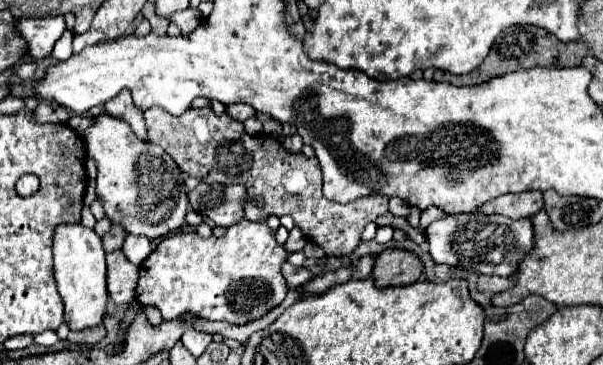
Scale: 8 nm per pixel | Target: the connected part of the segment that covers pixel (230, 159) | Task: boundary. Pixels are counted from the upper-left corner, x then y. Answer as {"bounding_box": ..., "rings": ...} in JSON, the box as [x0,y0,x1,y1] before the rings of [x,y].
{"bounding_box":[145,108,387,256],"rings":[[[149,108],[145,110],[145,122],[149,130],[149,142],[159,144],[175,162],[177,166],[187,172],[187,174],[197,174],[201,176],[207,184],[243,184],[247,190],[247,200],[253,196],[263,196],[265,198],[265,208],[257,208],[255,204],[245,202],[245,218],[253,222],[267,222],[269,216],[291,216],[295,220],[295,226],[303,232],[303,236],[317,246],[325,250],[327,256],[349,256],[355,246],[361,240],[361,232],[369,222],[375,222],[377,216],[387,214],[387,204],[385,196],[367,196],[359,198],[351,204],[337,204],[327,200],[321,194],[321,168],[317,158],[307,158],[305,154],[291,154],[287,152],[279,140],[271,136],[249,136],[243,128],[241,122],[233,120],[227,114],[217,116],[211,108],[189,108],[181,116],[169,116],[163,108]]]}

